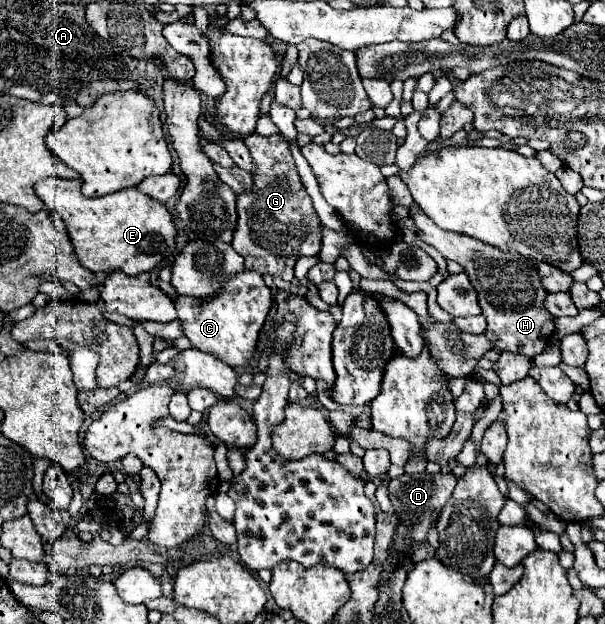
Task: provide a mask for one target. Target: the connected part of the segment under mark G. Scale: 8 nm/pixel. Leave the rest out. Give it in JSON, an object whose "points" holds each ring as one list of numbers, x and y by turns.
{"points":[[250,134,244,138,244,144,248,146,256,168,252,172,252,190,238,194,236,200,238,224,232,248,244,258,246,270,292,280,292,268,298,258,320,254,324,226,320,224,312,200,300,180,290,142,280,134]]}

